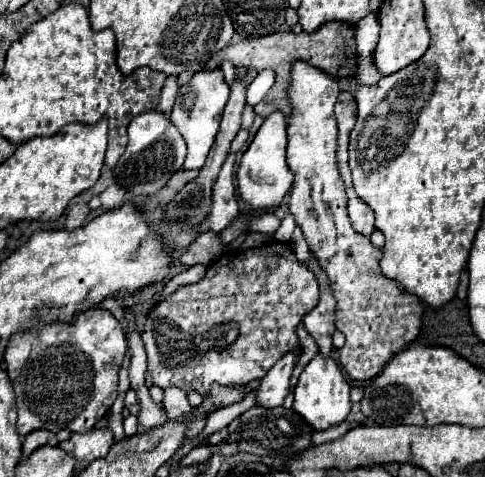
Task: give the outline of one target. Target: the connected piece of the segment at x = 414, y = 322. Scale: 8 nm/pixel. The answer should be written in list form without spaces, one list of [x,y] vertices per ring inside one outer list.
[[[301,60],[293,64],[291,86],[289,86],[293,114],[289,116],[289,126],[287,126],[287,134],[289,134],[287,162],[295,174],[295,180],[293,180],[293,190],[289,194],[289,212],[293,214],[297,226],[301,226],[303,236],[313,252],[313,258],[329,276],[329,286],[337,300],[335,328],[345,334],[345,346],[339,350],[339,362],[353,380],[363,382],[375,378],[397,352],[405,350],[409,342],[413,342],[419,336],[423,324],[421,320],[423,304],[419,302],[417,296],[405,294],[393,280],[385,280],[385,276],[379,270],[381,250],[375,248],[367,236],[355,232],[349,222],[347,216],[349,198],[337,168],[337,120],[333,114],[337,96],[339,96],[339,86],[331,76],[327,76],[317,68],[311,68],[307,62]]]

